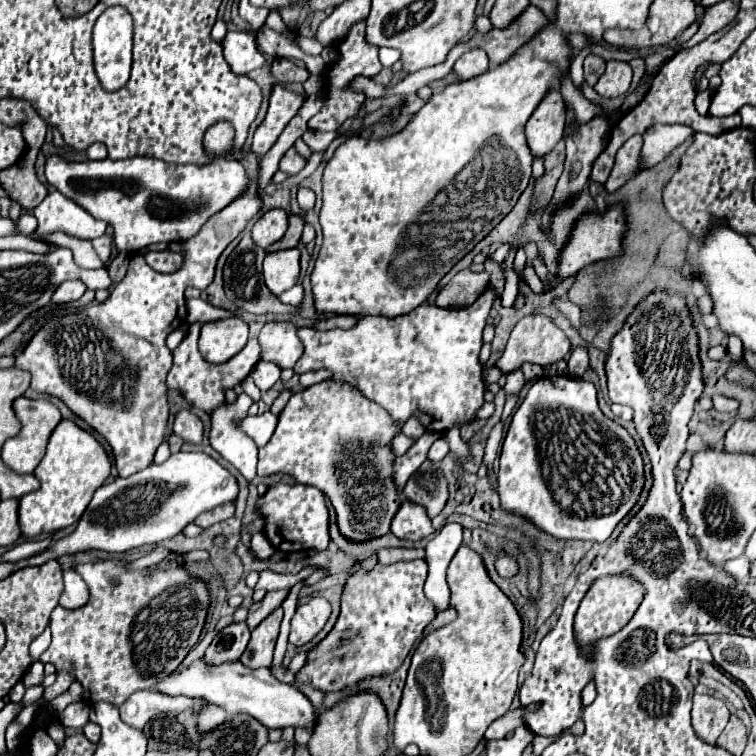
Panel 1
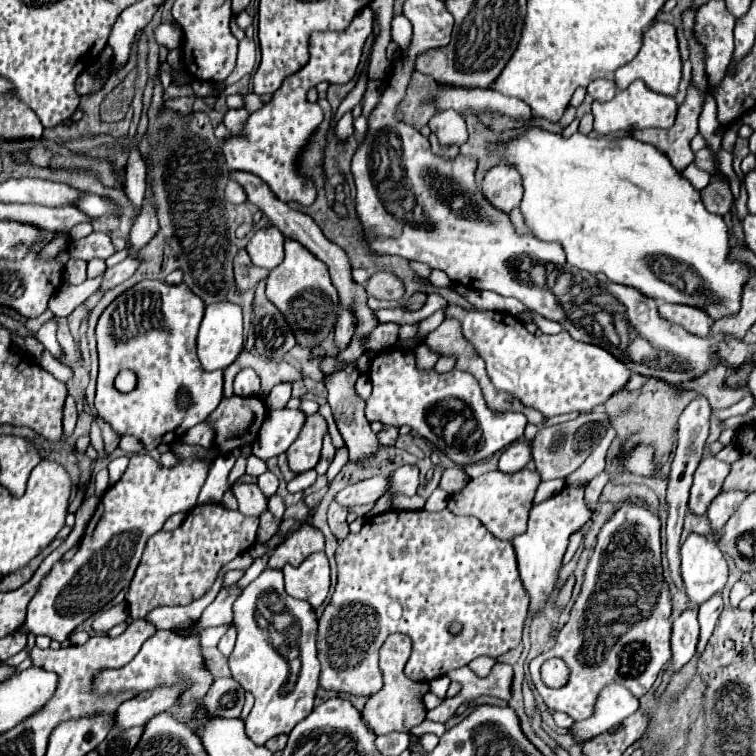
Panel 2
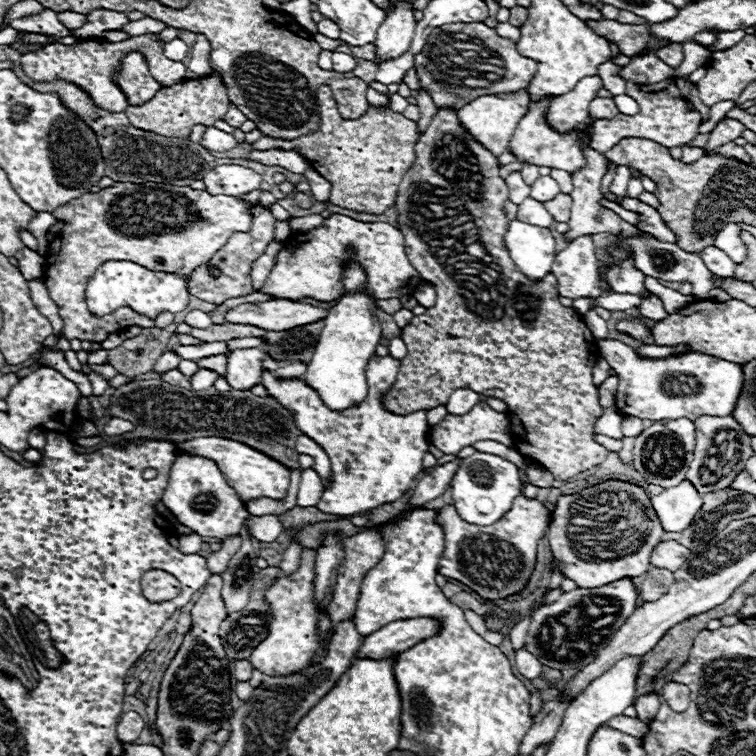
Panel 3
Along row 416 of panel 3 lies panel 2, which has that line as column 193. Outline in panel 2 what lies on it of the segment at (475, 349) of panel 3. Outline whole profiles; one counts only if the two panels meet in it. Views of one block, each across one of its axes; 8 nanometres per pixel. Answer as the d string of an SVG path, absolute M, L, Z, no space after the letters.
M220 504L196 506L186 520L170 532L156 532L144 548L142 560L126 592L132 618L146 618L158 606L184 606L200 598L216 580L220 568L256 544L258 518L246 518Z

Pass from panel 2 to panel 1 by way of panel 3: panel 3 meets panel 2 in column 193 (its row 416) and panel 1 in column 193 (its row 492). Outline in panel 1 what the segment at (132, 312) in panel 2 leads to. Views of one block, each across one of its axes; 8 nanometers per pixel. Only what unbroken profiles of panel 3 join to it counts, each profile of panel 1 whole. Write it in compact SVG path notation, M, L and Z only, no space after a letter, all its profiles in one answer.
M188 324L184 340L172 350L174 364L172 364L172 370L168 372L168 388L180 390L190 404L194 404L194 406L198 406L210 414L216 406L220 406L224 402L224 390L234 388L250 374L254 364L260 360L262 350L260 350L258 340L250 340L244 346L244 350L238 352L232 360L228 360L224 364L210 364L202 358L200 350L198 350L198 334L200 334L200 324Z

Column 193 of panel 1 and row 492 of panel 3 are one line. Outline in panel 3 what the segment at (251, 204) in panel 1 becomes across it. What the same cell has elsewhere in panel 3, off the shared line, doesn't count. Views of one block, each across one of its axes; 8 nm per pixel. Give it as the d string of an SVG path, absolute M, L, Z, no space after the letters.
M212 436L212 438L188 440L188 442L180 444L178 448L188 450L190 454L204 454L204 458L212 458L220 466L222 474L228 478L228 484L238 490L242 502L248 502L248 500L260 498L260 496L282 500L286 496L288 486L290 486L290 470L284 464L276 462L274 458L260 454L258 450L252 450L248 444Z

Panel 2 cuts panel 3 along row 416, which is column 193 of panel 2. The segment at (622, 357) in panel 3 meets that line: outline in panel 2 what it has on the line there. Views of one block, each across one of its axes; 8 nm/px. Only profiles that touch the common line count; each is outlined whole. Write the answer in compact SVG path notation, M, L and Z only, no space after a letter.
M158 630L152 638L148 638L144 642L142 650L134 656L134 660L130 664L126 664L124 668L118 668L118 670L102 670L100 674L96 674L94 690L98 694L104 694L108 690L110 692L118 692L118 690L146 692L146 690L154 690L156 686L176 684L184 678L190 678L194 682L194 686L180 696L182 702L202 698L212 684L212 674L204 666L204 656L200 652L198 640L194 636L180 636L170 630Z

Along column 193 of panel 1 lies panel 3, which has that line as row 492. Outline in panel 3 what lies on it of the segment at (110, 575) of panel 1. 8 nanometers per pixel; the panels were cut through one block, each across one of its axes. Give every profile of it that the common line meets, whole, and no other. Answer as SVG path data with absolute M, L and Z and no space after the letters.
M606 480L582 492L560 496L546 536L554 560L562 560L566 566L566 578L572 578L580 588L600 588L622 578L644 576L652 566L650 556L662 540L664 528L656 510L652 510L646 488L622 480Z

